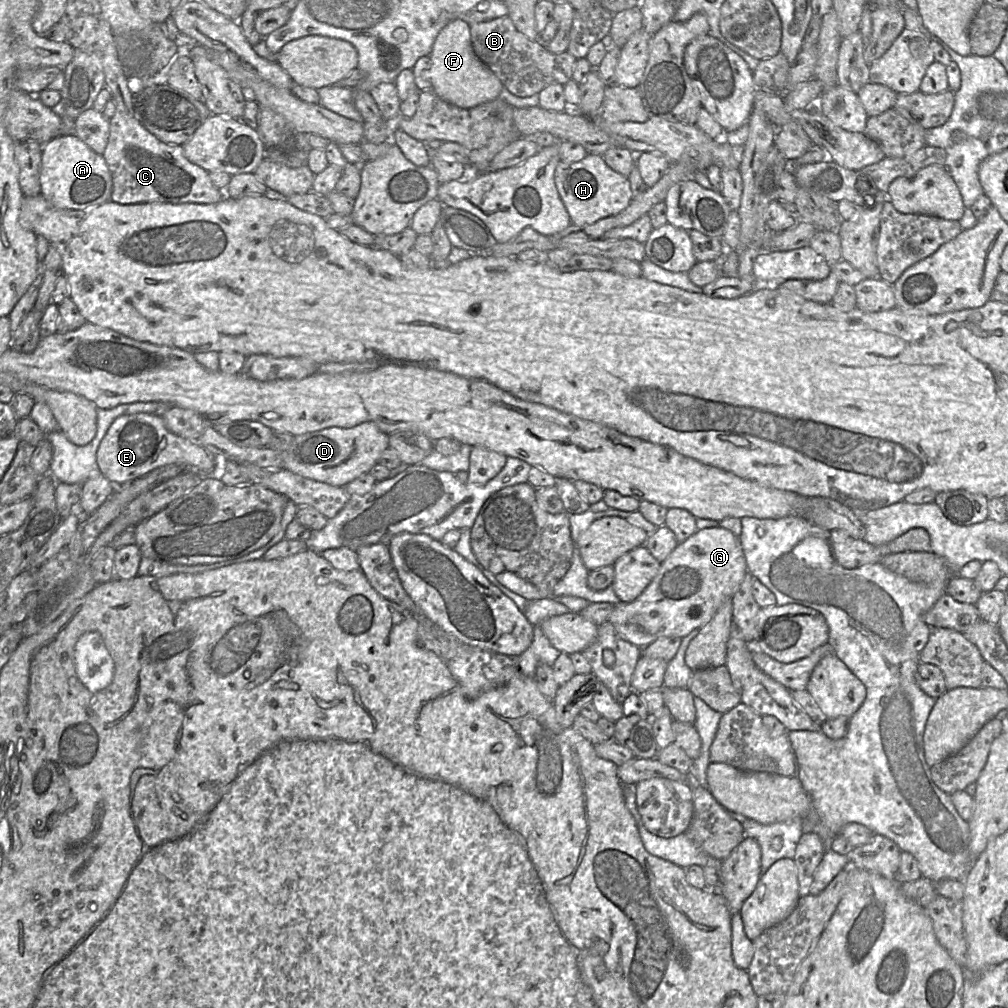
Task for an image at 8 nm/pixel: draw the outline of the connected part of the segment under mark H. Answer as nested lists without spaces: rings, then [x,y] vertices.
[[[589,153],[578,162],[560,162],[554,182],[574,225],[593,224],[615,216],[623,212],[633,198],[629,178],[611,169],[598,154]]]

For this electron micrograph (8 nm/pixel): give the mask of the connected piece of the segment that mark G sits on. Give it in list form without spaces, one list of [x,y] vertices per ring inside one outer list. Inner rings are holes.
[[[722,527],[700,530],[677,545],[637,599],[614,605],[609,622],[622,639],[641,649],[661,637],[682,639],[705,626],[725,602],[733,600],[747,573],[739,537]]]

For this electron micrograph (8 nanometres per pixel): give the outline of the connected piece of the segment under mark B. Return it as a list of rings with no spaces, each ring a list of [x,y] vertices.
[[[508,15],[469,26],[471,43],[476,56],[491,69],[499,78],[503,87],[512,94],[519,97],[530,97],[534,94],[539,94],[551,83],[564,85],[572,78],[577,58],[568,51],[559,54],[549,52],[545,44],[540,41],[532,41],[523,33],[519,32]]]

